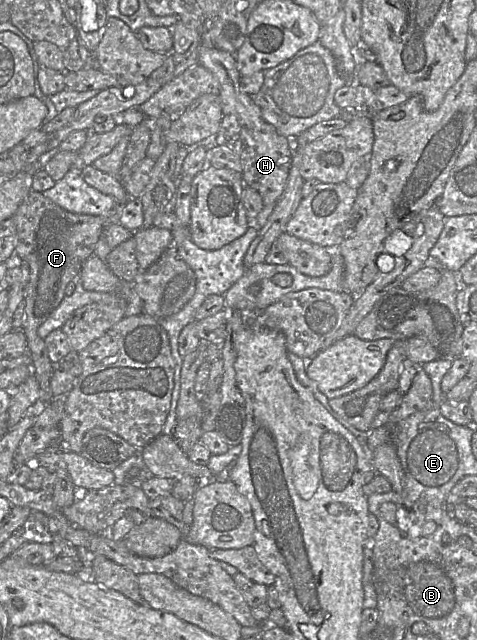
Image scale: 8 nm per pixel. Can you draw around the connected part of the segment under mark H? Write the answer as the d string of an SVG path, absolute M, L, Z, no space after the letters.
M203 45L198 47L199 64L207 68L221 85L222 121L216 134L216 144L235 151L243 162L242 178L245 186L255 189L264 205L275 205L283 195L292 163L291 141L267 123L261 109L250 95L241 89L241 75L234 54Z

